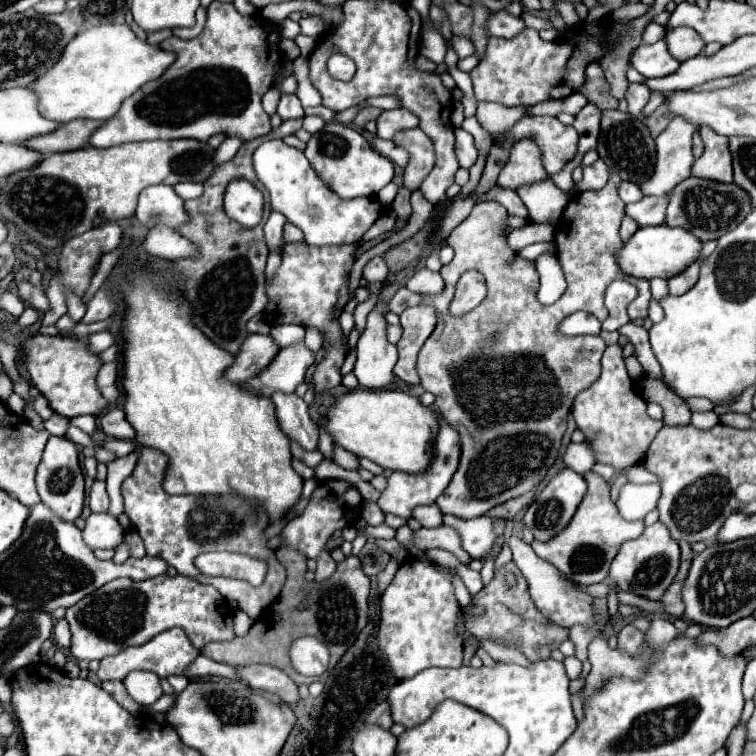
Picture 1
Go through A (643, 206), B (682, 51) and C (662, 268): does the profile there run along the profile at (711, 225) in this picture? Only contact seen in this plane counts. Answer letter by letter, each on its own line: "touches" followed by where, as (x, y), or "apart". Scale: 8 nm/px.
A: touches (665, 211)
B: apart
C: touches (685, 230)

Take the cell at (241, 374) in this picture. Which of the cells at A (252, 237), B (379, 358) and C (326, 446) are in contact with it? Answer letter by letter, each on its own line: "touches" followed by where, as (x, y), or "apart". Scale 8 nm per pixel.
A: touches (242, 344)
B: apart
C: apart

